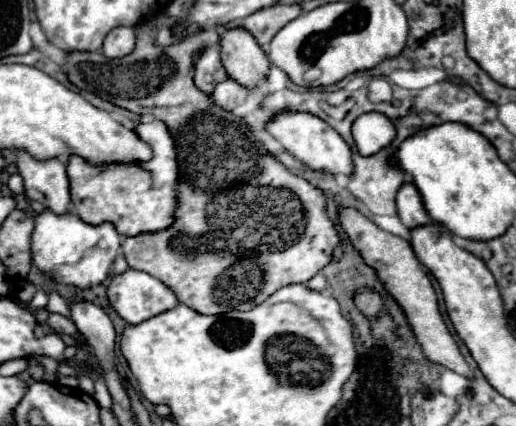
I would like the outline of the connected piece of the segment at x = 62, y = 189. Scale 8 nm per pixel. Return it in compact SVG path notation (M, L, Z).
M16 150L18 172L24 178L26 196L42 202L56 214L64 214L70 208L70 188L66 176L66 164L60 158L36 160L24 150Z

